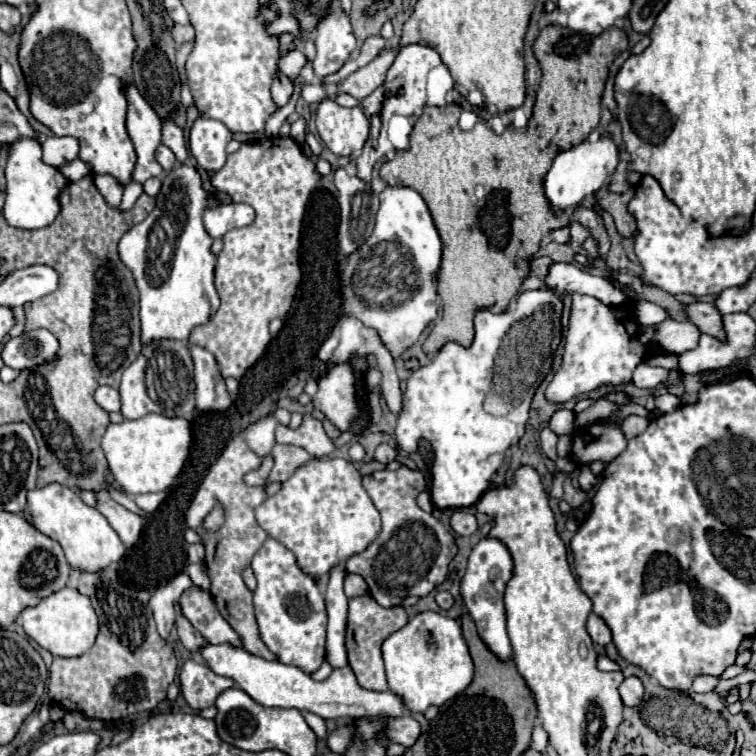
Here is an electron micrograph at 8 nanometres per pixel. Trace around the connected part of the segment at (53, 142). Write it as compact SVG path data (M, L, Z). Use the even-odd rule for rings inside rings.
M48 137L42 143L44 151L44 163L52 167L62 167L78 157L80 145L76 143L74 137Z

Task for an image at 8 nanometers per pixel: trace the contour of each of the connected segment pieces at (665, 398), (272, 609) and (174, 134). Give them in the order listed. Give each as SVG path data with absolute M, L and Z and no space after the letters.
M662 393L656 397L656 407L662 411L662 413L670 413L674 409L678 409L682 403L682 399L678 395L672 395L672 393Z
M268 537L268 541L254 555L252 569L258 581L254 591L254 609L262 641L270 651L276 651L280 663L294 665L304 673L318 671L326 659L328 622L322 591L310 575L300 571L292 551L288 551L282 543L276 543L272 537Z
M174 113L168 115L168 125L166 125L164 131L162 131L162 143L168 145L168 147L172 147L174 155L176 155L176 159L178 159L180 163L186 163L186 159L188 159L186 137L184 137L184 131L176 125L174 117L176 117Z

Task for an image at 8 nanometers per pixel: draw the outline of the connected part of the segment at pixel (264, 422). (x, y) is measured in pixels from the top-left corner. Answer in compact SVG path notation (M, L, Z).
M268 415L268 417L252 423L252 425L246 429L246 433L244 433L248 447L250 447L258 457L262 457L262 459L264 459L266 455L270 455L272 447L276 445L276 441L274 441L276 423L278 423L278 421L276 421L272 415Z

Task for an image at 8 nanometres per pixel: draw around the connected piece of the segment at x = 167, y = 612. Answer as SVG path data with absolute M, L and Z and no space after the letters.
M188 573L176 575L168 585L156 589L156 593L150 597L150 609L154 613L154 621L158 625L158 633L168 639L172 625L176 621L176 605L180 603L180 595L192 587L192 581Z

